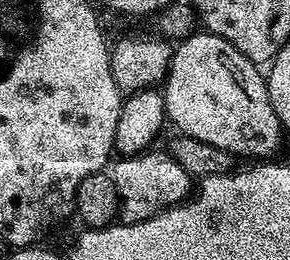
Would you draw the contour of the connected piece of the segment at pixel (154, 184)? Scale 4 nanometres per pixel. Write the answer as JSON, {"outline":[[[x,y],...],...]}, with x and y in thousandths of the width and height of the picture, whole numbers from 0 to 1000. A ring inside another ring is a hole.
{"outline":[[[503,577],[479,600],[438,600],[386,619],[383,673],[417,781],[410,846],[421,862],[493,854],[576,800],[600,800],[655,750],[659,685],[645,654],[631,654],[631,638],[617,638],[617,623],[603,623],[593,600],[579,592],[552,600],[528,581]]]}

